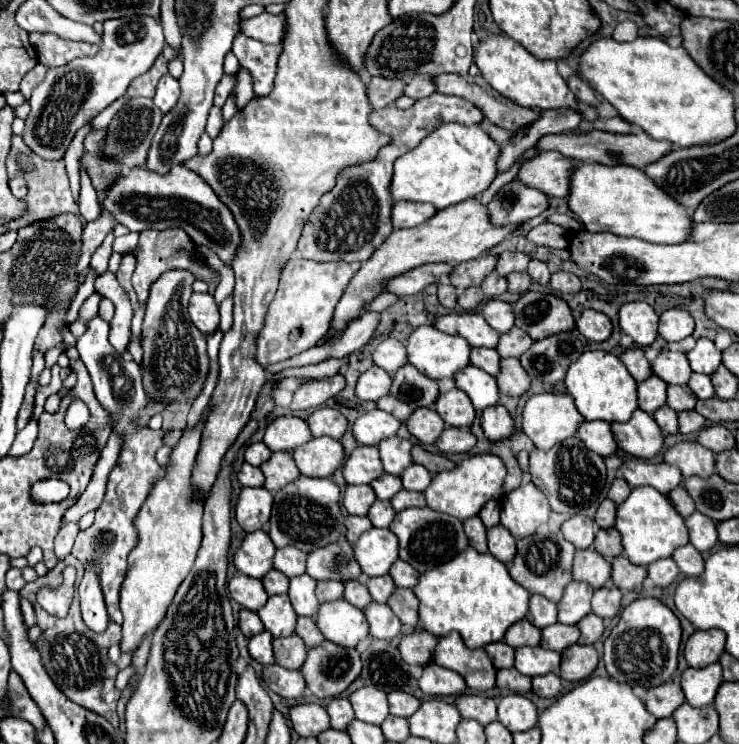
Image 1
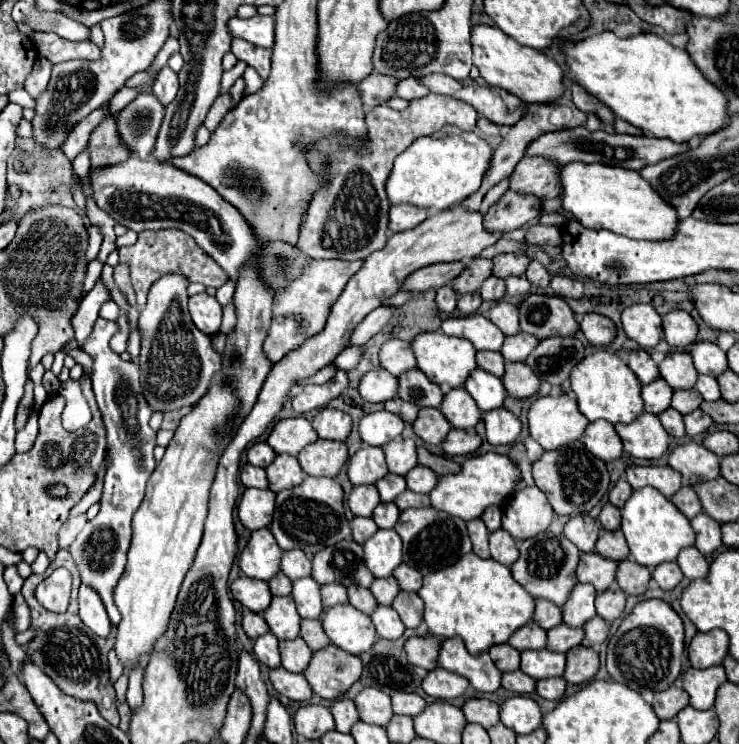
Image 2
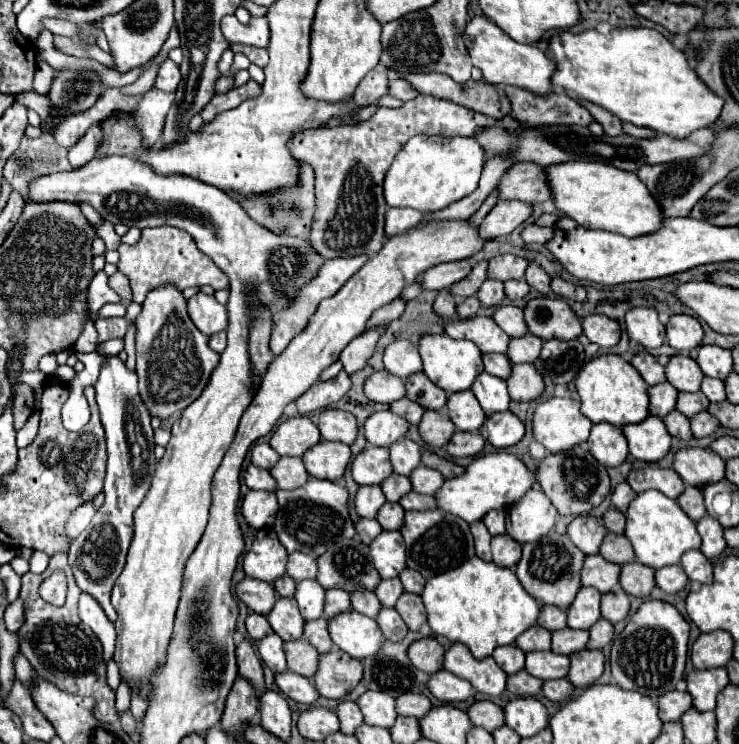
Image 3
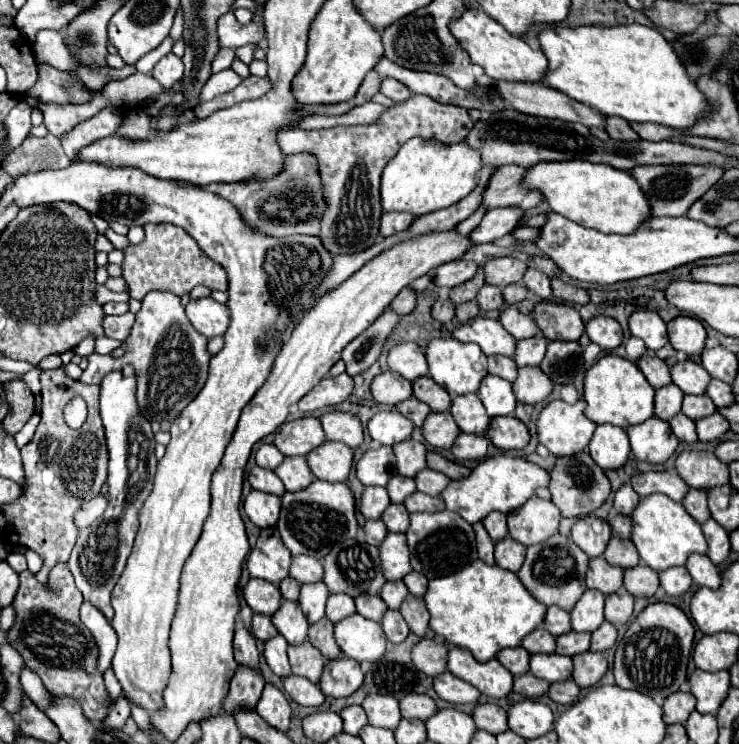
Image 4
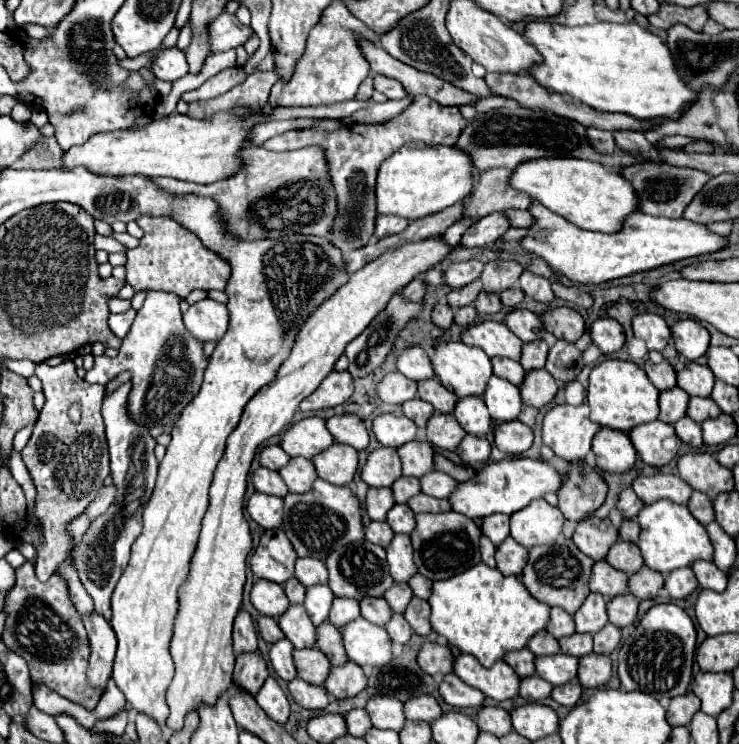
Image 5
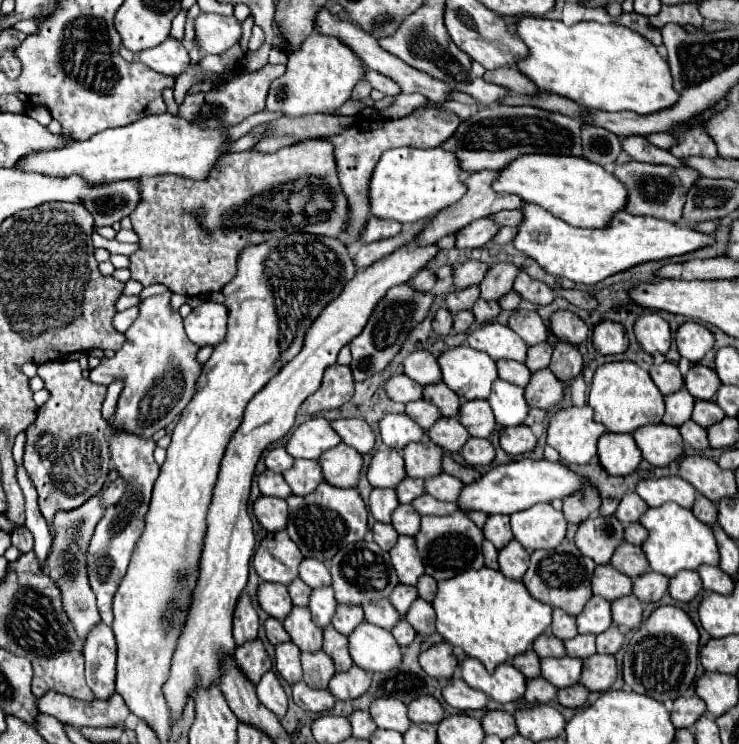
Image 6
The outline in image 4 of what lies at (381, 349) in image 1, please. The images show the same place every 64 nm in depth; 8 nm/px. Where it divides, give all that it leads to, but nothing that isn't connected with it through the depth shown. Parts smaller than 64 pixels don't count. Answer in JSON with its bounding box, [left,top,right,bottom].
[388,342,428,380]

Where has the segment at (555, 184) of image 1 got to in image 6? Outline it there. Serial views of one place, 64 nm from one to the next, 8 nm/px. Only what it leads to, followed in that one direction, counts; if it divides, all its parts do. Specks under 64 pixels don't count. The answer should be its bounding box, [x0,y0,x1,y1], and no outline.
[414,170,526,246]

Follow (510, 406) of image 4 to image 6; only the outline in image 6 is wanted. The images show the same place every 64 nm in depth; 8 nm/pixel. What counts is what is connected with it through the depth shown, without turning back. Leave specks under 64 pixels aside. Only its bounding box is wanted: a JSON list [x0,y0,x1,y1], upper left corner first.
[488,380,528,426]

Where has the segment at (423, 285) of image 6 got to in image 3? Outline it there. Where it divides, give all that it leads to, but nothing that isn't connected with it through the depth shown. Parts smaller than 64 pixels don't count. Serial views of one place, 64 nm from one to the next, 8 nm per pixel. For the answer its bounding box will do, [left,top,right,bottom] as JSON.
[366,298,406,330]

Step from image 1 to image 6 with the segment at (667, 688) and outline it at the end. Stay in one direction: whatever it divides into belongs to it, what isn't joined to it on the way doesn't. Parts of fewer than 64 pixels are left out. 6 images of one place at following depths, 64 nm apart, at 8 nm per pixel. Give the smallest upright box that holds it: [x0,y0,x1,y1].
[670,696,706,728]

